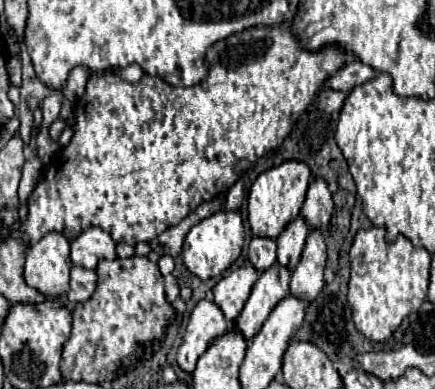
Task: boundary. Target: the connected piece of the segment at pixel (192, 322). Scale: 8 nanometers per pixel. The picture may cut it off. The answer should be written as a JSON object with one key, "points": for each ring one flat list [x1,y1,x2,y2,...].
{"points":[[199,300,191,312,185,338,177,350,177,362,185,372,193,372,199,356,209,348,209,344,225,334,227,320,221,308,213,300]]}

